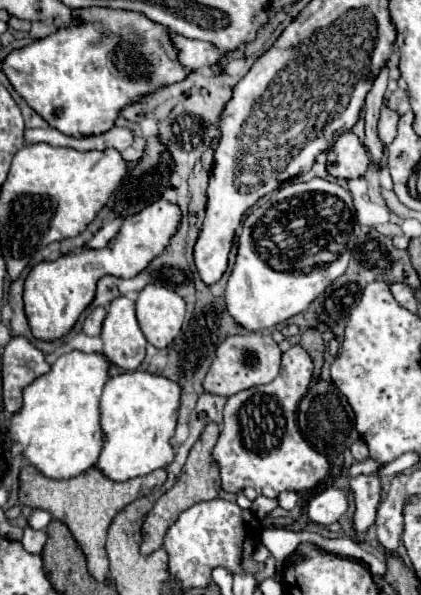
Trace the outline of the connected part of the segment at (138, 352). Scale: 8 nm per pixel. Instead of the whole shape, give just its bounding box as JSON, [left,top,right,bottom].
[100,296,146,372]

